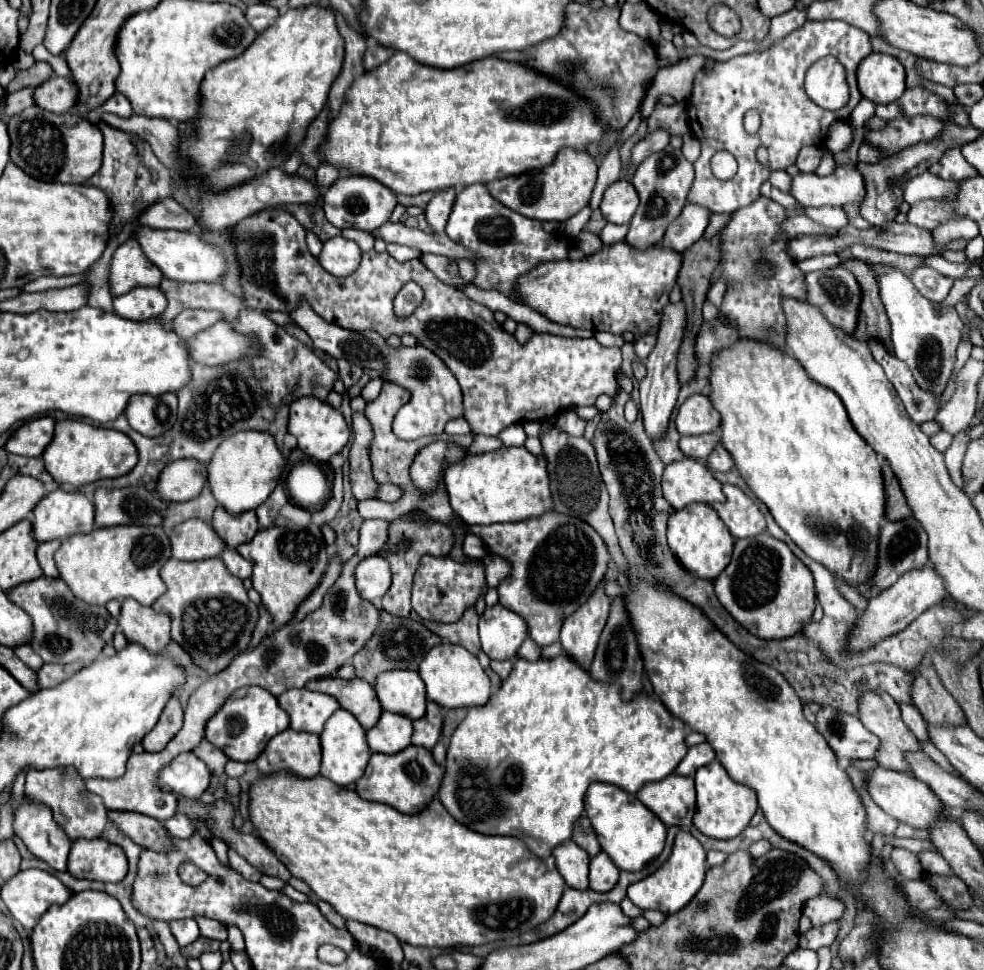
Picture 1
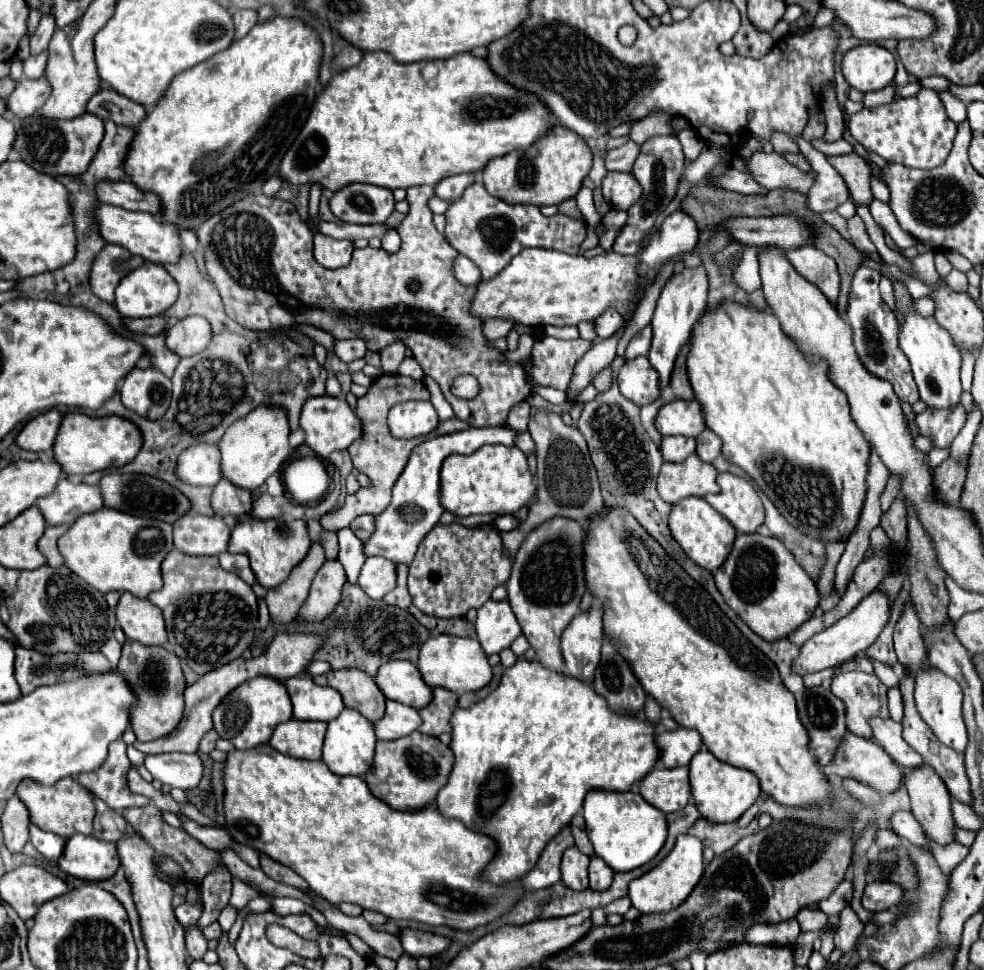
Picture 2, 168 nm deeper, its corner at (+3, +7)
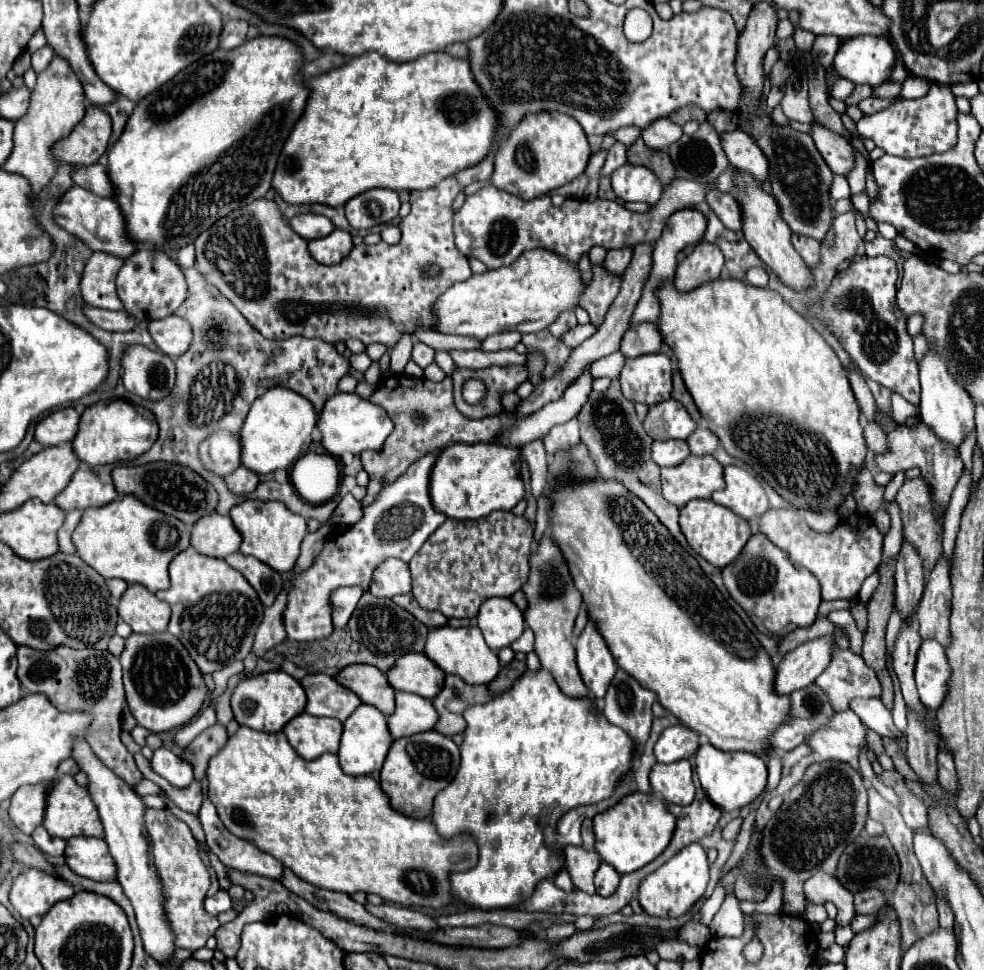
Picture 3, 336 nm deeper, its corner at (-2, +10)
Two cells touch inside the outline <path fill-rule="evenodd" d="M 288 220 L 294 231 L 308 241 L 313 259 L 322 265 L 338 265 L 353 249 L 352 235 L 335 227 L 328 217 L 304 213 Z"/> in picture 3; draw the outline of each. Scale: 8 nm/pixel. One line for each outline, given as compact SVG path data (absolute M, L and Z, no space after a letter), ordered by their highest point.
M315 213L296 215L296 217L292 217L288 220L294 231L296 231L298 235L301 235L301 237L304 237L306 241L327 236L329 232L338 229L331 219L323 215L315 215Z
M334 229L327 236L308 241L313 259L322 265L338 265L353 249L352 235L346 230Z

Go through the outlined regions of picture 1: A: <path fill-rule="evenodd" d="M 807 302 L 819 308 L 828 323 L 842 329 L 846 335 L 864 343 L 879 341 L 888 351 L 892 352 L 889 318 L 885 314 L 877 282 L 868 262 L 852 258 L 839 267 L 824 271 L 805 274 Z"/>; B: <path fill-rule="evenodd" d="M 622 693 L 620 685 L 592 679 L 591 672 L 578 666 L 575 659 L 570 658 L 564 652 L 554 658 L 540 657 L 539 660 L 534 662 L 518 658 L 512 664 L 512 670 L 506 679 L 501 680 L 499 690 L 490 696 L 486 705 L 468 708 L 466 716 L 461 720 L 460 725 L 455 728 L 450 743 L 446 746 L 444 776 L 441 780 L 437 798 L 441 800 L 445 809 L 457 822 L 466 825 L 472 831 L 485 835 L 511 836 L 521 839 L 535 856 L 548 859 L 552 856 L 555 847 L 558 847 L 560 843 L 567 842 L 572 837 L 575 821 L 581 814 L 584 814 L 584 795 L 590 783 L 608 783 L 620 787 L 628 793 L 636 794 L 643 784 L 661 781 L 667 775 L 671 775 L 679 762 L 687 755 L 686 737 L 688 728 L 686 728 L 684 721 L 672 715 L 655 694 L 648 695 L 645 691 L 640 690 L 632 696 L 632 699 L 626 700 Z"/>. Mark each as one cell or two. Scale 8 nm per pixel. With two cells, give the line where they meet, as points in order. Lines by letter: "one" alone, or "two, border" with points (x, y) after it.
A: two, border (843, 263), (854, 275), (862, 294), (859, 302), (858, 320), (853, 331), (854, 335)
B: one

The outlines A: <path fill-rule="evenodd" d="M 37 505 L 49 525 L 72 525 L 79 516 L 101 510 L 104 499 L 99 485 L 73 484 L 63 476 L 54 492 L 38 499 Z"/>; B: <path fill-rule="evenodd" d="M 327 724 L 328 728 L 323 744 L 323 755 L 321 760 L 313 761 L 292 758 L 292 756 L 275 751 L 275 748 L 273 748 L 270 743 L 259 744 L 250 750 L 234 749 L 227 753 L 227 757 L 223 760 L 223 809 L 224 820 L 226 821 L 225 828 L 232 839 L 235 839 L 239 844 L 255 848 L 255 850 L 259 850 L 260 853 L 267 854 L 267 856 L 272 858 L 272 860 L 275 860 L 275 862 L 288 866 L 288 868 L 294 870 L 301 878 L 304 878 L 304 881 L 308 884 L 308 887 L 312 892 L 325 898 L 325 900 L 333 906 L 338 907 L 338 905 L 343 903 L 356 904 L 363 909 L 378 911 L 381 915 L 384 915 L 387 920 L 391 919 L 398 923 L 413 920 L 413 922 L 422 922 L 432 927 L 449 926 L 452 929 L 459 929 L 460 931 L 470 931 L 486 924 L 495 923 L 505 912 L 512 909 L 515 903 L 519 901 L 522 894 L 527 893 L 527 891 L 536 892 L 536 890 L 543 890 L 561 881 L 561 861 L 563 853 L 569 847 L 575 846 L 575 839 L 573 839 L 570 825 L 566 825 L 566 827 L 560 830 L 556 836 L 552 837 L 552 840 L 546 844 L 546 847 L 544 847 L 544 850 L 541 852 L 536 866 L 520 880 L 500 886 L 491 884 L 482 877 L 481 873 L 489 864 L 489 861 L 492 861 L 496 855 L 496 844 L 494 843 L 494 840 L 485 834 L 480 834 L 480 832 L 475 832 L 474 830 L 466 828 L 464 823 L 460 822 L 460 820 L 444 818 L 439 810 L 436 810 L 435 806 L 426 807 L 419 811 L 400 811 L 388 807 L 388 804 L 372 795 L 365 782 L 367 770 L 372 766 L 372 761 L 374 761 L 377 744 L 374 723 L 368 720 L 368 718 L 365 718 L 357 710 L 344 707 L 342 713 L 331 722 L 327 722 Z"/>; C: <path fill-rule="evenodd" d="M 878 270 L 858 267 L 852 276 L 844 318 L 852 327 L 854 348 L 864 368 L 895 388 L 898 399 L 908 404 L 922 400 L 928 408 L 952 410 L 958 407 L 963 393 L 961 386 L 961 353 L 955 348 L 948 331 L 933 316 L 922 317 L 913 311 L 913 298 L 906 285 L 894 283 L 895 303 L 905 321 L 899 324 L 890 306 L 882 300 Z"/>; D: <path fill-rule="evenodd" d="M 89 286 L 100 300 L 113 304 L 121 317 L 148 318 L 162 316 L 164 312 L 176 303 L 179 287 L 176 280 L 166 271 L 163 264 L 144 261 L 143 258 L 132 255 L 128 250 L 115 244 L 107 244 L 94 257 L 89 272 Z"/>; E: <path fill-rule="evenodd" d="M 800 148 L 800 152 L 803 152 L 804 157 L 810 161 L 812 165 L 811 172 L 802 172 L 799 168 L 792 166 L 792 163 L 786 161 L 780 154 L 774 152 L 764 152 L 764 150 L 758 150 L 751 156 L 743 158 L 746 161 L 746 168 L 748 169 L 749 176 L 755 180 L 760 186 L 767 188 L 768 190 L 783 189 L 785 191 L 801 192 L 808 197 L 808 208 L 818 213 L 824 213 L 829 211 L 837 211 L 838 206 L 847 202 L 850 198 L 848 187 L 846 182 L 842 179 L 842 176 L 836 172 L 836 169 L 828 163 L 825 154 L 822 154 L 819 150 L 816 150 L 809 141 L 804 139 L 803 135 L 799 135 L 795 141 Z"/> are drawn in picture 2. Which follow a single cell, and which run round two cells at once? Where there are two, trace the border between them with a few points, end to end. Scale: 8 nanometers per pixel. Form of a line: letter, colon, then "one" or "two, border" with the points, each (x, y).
A: one
B: two, border (321, 760), (338, 775), (351, 774), (364, 777)
C: two, border (899, 324), (897, 333), (899, 348), (910, 365), (919, 398)
D: two, border (145, 261), (131, 269), (118, 282), (114, 289), (114, 304)
E: two, border (812, 171), (815, 174), (814, 181), (807, 194)

